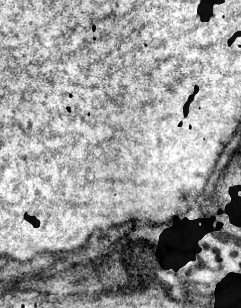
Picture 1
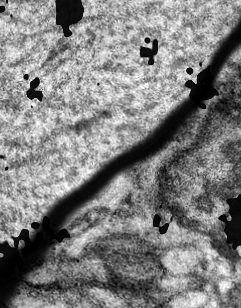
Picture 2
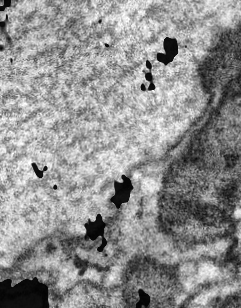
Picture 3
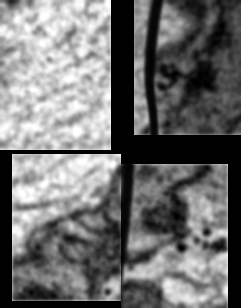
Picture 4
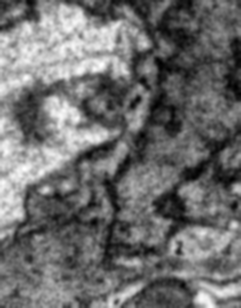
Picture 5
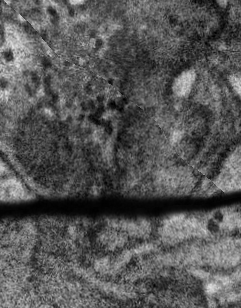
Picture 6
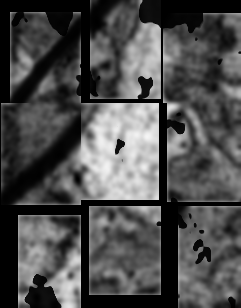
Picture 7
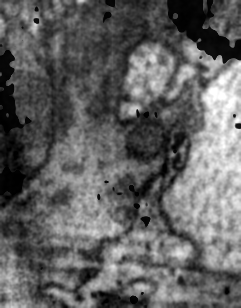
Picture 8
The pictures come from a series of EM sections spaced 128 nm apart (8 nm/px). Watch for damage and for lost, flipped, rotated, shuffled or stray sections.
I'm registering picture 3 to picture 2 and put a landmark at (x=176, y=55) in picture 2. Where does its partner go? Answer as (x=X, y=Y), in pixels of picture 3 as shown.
(x=156, y=38)

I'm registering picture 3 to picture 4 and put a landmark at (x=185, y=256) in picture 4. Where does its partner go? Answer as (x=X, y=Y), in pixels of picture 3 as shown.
(x=214, y=244)

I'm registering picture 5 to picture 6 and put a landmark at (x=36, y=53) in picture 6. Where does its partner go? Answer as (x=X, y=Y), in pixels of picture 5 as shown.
(x=25, y=29)

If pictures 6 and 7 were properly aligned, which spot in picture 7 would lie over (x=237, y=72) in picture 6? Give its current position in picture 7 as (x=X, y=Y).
(x=148, y=33)

